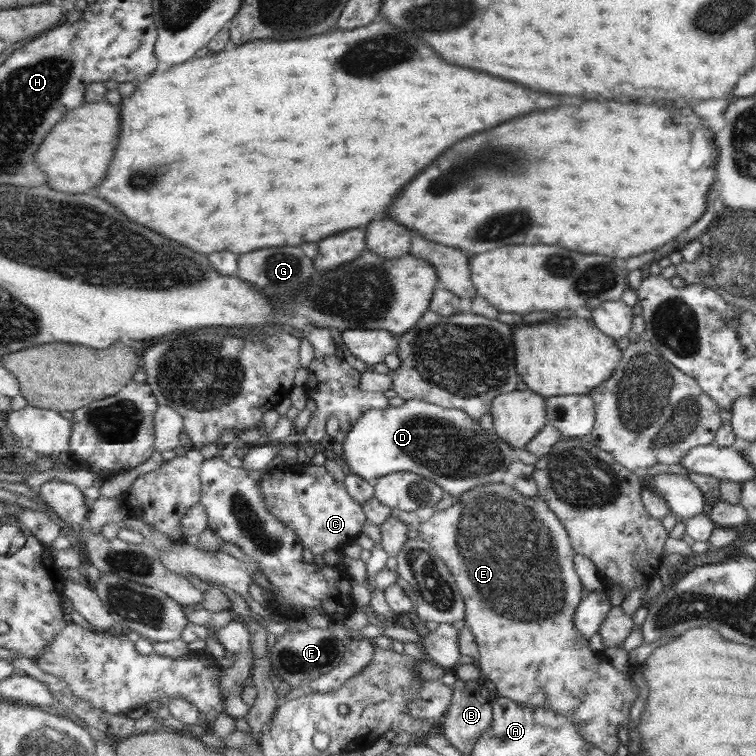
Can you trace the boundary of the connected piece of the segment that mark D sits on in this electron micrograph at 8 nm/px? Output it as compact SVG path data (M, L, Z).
M411 400L400 406L369 410L355 422L351 432L345 437L343 455L351 473L355 473L377 484L379 477L397 472L413 472L439 483L444 490L454 496L461 496L468 490L483 484L503 482L509 466L515 462L517 449L497 435L493 427L481 427L467 411L455 407L443 407L421 400Z

